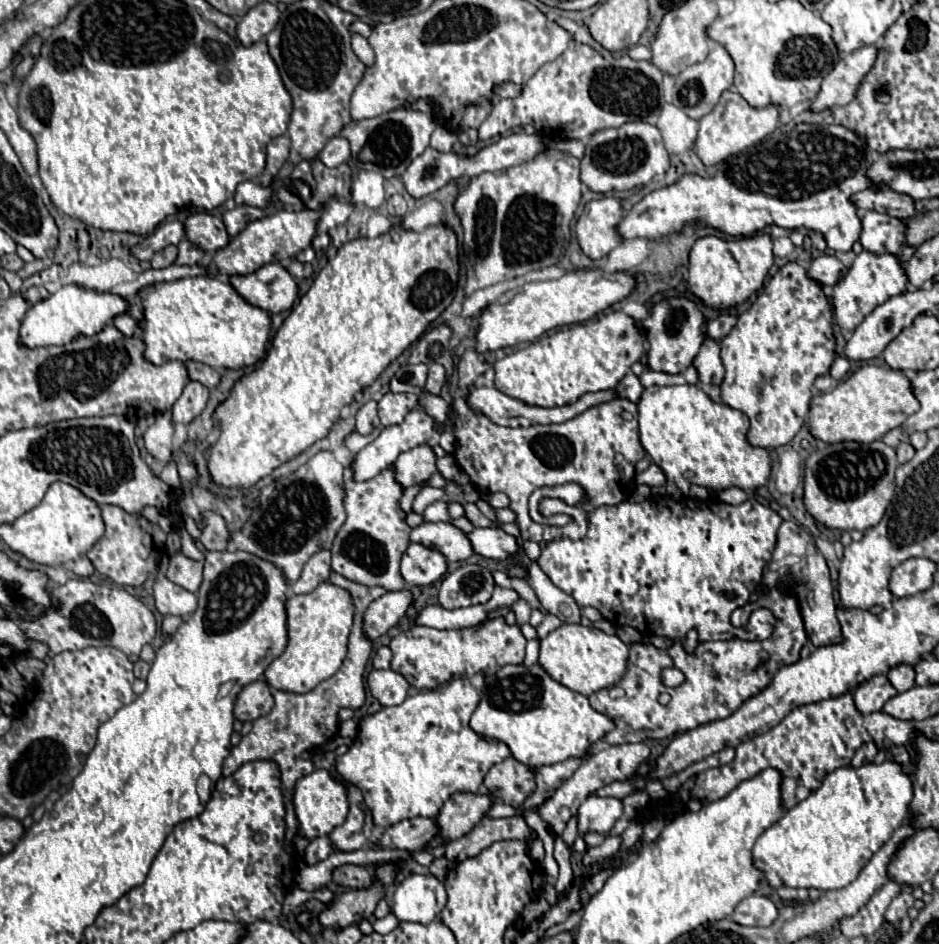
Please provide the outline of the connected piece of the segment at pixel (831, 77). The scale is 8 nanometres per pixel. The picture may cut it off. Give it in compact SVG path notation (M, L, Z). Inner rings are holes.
M866 46L844 56L824 78L818 96L810 104L810 110L822 112L832 106L846 106L854 98L862 76L866 76L866 72L872 68L876 52L878 50L874 46Z

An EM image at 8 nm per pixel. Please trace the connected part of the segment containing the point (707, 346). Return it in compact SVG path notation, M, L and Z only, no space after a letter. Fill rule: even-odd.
M706 338L694 358L694 368L698 370L698 380L702 384L720 384L724 380L724 366L720 360L720 344Z

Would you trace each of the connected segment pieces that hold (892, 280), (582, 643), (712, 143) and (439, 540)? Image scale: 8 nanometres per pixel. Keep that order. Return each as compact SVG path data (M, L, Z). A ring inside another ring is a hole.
M862 250L854 264L848 268L846 276L832 286L832 296L830 296L830 304L832 304L832 314L834 314L834 322L838 324L840 330L852 332L866 314L870 314L878 304L886 302L888 298L902 294L906 290L906 274L904 268L900 266L898 258L894 254L872 254Z
M562 624L560 628L556 628L546 638L540 640L540 666L562 686L566 686L574 692L580 692L584 696L590 696L592 692L614 686L622 678L622 674L626 672L628 650L630 648L618 636L608 636L598 628L586 628L582 624Z
M726 90L720 96L714 110L700 120L700 130L698 130L698 136L696 136L696 154L706 166L714 166L714 164L718 164L718 162L722 162L730 156L736 156L736 154L744 152L746 148L754 146L764 136L774 132L776 126L778 126L776 106L750 108L750 104L746 104L746 100L738 92Z
M424 522L410 534L410 542L428 546L446 556L448 562L462 562L472 556L472 546L466 534L448 522Z

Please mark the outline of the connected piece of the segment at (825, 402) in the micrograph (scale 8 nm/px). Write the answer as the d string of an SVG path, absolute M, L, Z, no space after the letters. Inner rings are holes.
M862 366L846 380L838 382L834 390L822 392L812 398L808 428L816 440L836 444L846 440L874 442L888 430L898 428L908 416L918 410L918 400L912 394L910 380L904 372L880 366Z

